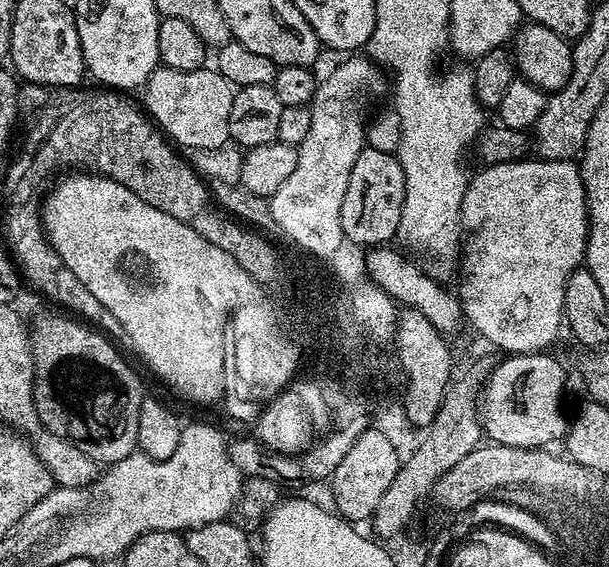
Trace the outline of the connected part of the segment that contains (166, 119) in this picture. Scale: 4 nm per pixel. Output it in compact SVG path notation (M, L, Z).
M159 66L146 81L145 92L145 111L175 145L183 144L187 150L219 148L230 140L228 114L232 114L235 89L213 67L172 70Z

